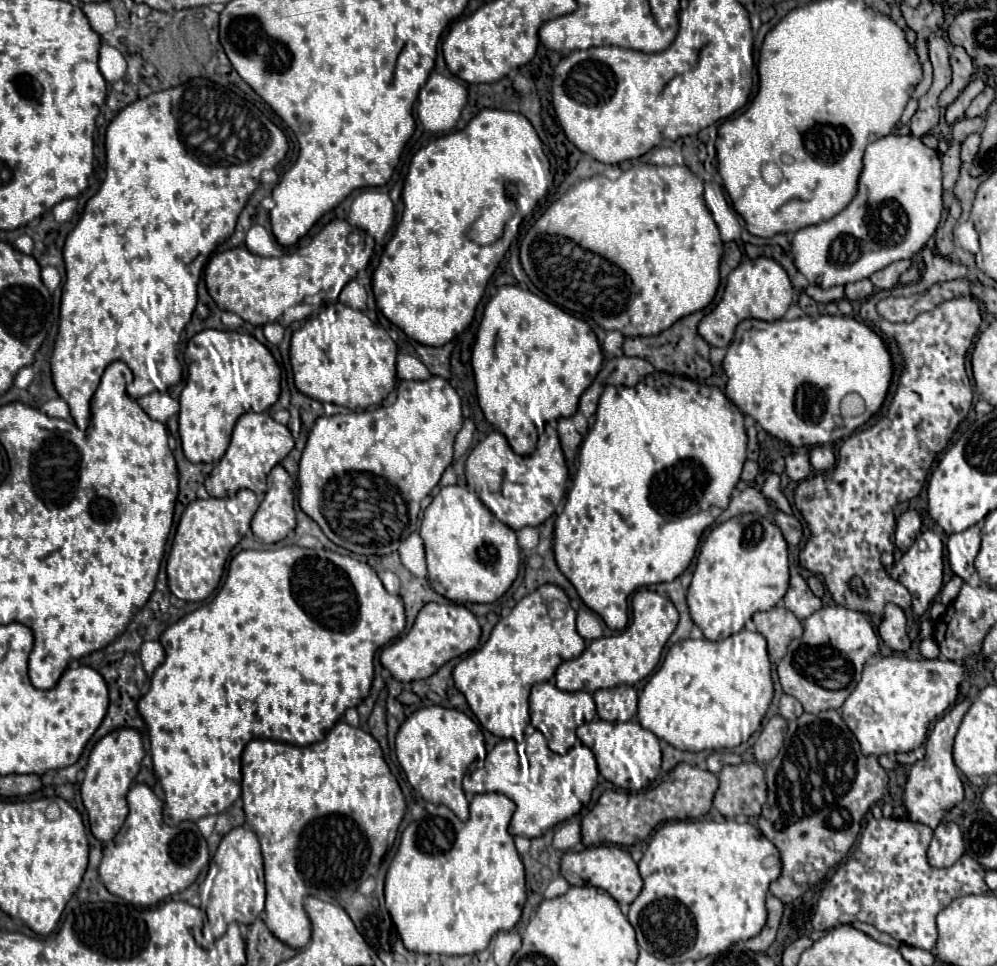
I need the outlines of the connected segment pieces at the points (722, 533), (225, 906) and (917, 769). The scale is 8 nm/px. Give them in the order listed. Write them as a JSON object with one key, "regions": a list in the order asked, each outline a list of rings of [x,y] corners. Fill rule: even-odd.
{"regions":[[[[746,513],[716,525],[704,539],[688,589],[694,623],[710,641],[741,631],[756,611],[772,609],[786,593],[790,579],[788,543],[768,517]]],[[[234,827],[228,835],[224,835],[211,859],[207,876],[199,887],[199,893],[201,908],[205,911],[208,920],[208,923],[204,923],[202,932],[210,942],[216,941],[226,931],[228,923],[232,921],[250,923],[262,915],[266,899],[264,869],[262,869],[260,843],[252,829]],[[240,883],[242,883],[242,891],[240,891]],[[230,887],[232,893],[226,891]]],[[[968,701],[956,703],[952,709],[948,709],[932,727],[926,741],[926,757],[922,761],[916,761],[910,771],[904,785],[904,807],[908,811],[908,819],[914,823],[928,825],[936,829],[944,815],[964,799],[964,787],[960,781],[958,767],[952,759],[952,743],[956,737],[956,731],[962,723],[964,713],[968,711]]]]}

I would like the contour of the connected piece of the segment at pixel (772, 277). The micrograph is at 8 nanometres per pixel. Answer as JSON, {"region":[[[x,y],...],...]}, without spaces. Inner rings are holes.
{"region":[[[758,257],[758,259],[744,259],[730,275],[728,275],[728,285],[724,291],[722,301],[716,305],[712,313],[708,313],[700,325],[698,333],[710,347],[728,347],[734,339],[736,325],[740,321],[748,319],[758,319],[758,321],[778,321],[784,317],[786,309],[790,307],[794,297],[792,283],[774,259],[768,257]]]}

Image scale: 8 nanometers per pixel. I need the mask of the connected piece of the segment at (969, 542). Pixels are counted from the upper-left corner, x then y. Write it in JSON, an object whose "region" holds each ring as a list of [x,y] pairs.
{"region":[[[976,525],[968,527],[962,533],[954,533],[948,539],[948,561],[952,571],[962,577],[964,581],[970,581],[970,575],[974,573],[974,559],[980,551],[981,529]]]}

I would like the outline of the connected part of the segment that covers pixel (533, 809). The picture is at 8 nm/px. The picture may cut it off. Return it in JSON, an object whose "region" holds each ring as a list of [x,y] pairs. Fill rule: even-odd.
{"region":[[[534,731],[526,739],[526,755],[530,761],[530,779],[518,777],[520,765],[514,765],[514,757],[506,753],[506,739],[500,741],[502,749],[494,749],[486,755],[486,779],[484,787],[486,791],[504,793],[516,803],[514,817],[510,821],[510,833],[512,835],[524,835],[528,839],[540,837],[546,829],[574,817],[592,795],[592,789],[598,779],[598,765],[594,759],[594,753],[582,743],[582,757],[576,751],[568,751],[566,755],[558,755],[548,749],[546,739],[540,731]],[[582,759],[582,761],[580,761]],[[526,803],[526,805],[524,805]]]}

